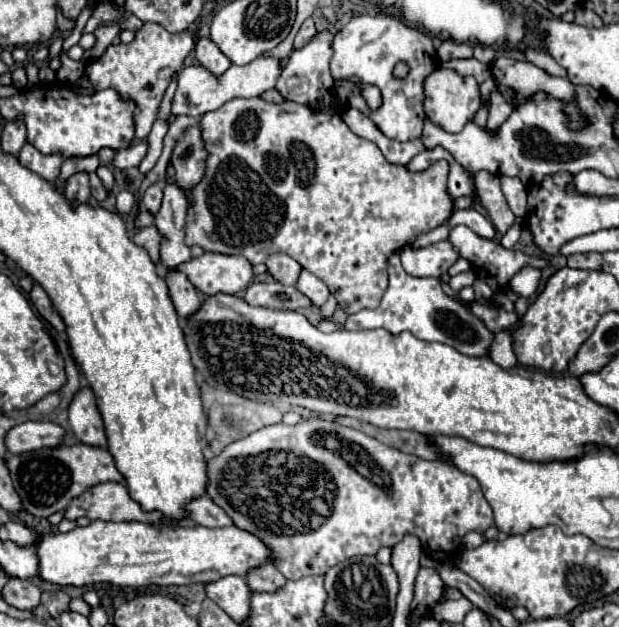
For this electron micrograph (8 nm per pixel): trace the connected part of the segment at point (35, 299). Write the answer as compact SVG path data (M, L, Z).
M37 283L33 285L33 291L29 293L29 299L31 299L31 303L35 305L35 309L41 313L41 317L43 317L45 321L49 321L59 333L65 333L65 323L63 323L61 315L57 313L55 305L51 303L51 299L47 297L47 293L43 291L41 285L37 285Z

